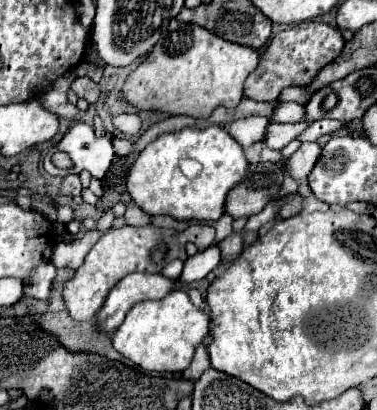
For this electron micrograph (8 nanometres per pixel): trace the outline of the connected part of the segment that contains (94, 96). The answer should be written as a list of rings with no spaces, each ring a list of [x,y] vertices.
[[[83,76],[83,78],[77,78],[73,84],[71,84],[71,90],[79,96],[79,98],[85,98],[89,104],[95,104],[99,98],[101,98],[101,88],[99,84],[95,84],[91,78]]]

